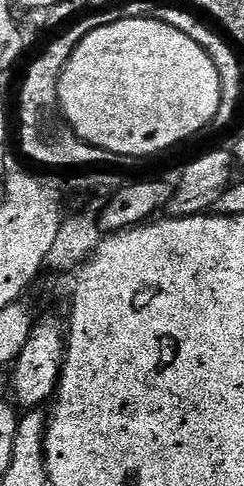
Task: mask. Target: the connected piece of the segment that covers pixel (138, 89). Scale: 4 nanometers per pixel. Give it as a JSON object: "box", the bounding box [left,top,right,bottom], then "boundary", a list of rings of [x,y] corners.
{"box":[57,17,221,157],"boundary":[[[122,17],[111,25],[103,25],[91,33],[87,33],[87,37],[83,37],[83,41],[79,41],[79,45],[73,50],[67,65],[63,69],[61,80],[57,82],[57,99],[69,126],[72,127],[80,139],[85,140],[93,147],[101,147],[105,151],[110,151],[114,157],[121,157],[121,155],[157,155],[160,151],[165,151],[168,147],[173,147],[176,143],[181,143],[184,139],[199,134],[205,126],[208,128],[212,124],[219,109],[221,86],[219,85],[219,73],[215,69],[211,57],[198,43],[191,41],[191,37],[179,33],[179,29],[171,29],[171,25],[160,23],[158,19]]]}

